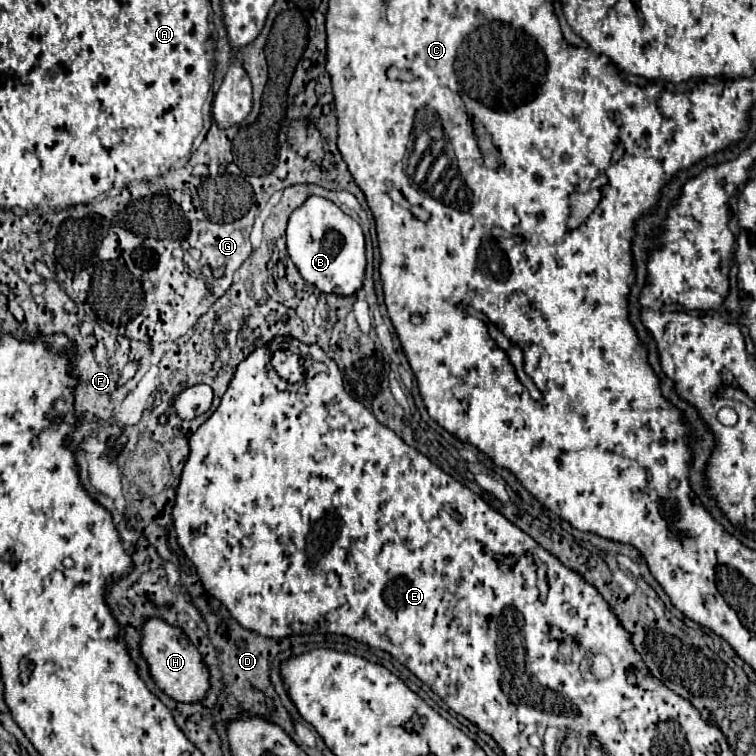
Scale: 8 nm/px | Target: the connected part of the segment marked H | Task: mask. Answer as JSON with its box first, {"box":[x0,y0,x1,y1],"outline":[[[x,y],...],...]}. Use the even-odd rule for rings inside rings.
{"box":[141,617,209,703],"outline":[[[149,617],[143,623],[143,637],[141,637],[141,655],[145,657],[149,665],[149,673],[155,681],[155,685],[181,703],[195,703],[205,697],[205,691],[209,689],[209,671],[195,649],[195,645],[187,639],[187,635],[173,627],[159,617]]]}

